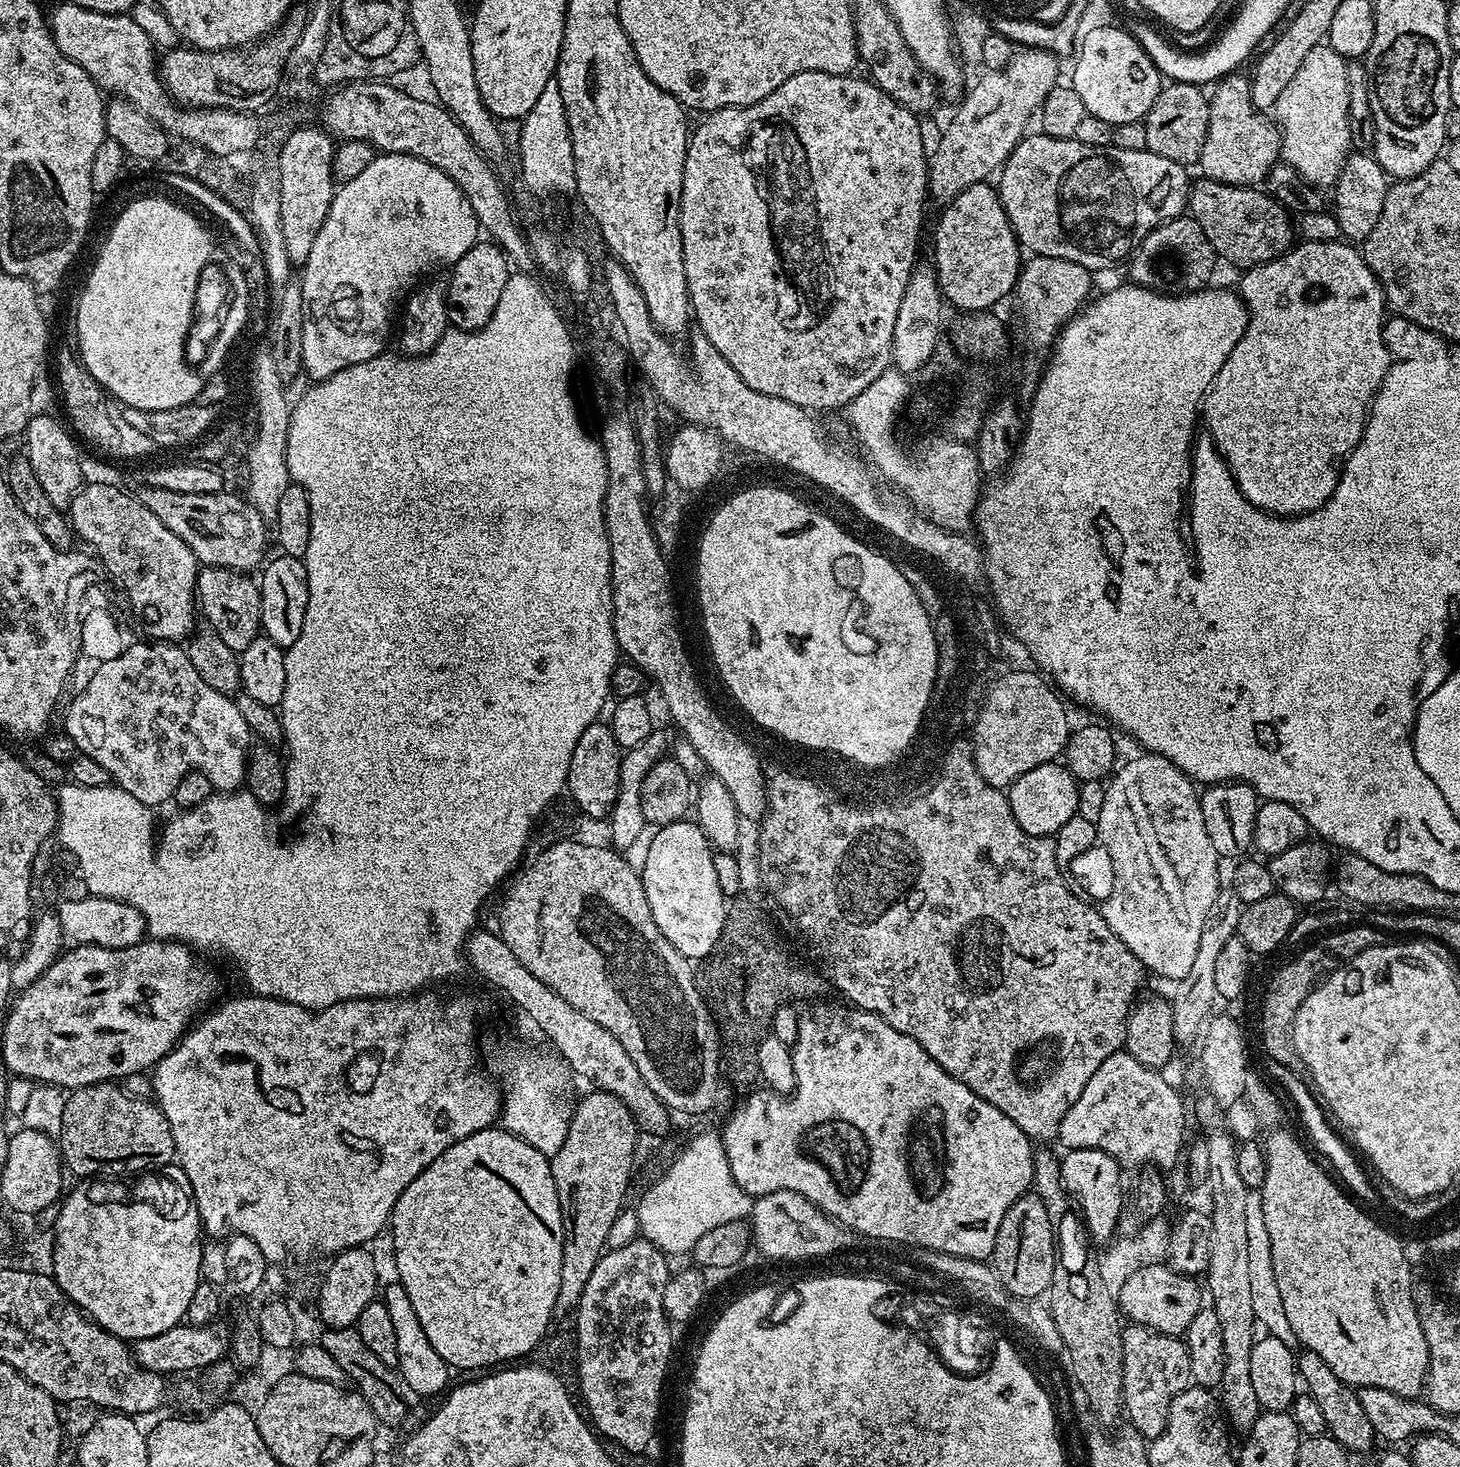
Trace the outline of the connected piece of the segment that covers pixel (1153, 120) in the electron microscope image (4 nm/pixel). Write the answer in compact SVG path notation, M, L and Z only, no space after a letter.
M1171 81L1161 87L1158 98L1144 117L1148 151L1178 162L1184 167L1197 165L1209 125L1209 97L1197 84Z

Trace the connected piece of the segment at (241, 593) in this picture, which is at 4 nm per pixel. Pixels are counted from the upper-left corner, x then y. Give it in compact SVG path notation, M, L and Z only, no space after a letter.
M201 567L196 573L196 599L199 611L206 619L207 627L212 628L237 654L261 635L260 589L251 575L236 572L232 568Z

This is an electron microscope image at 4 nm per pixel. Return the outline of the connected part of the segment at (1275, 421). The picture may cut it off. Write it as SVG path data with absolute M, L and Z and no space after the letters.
M1339 239L1328 242L1316 242L1304 240L1288 249L1278 258L1274 258L1265 264L1257 264L1255 268L1249 268L1243 273L1238 287L1238 295L1248 308L1249 322L1244 337L1234 346L1230 358L1218 370L1208 395L1204 397L1202 405L1202 420L1208 423L1207 435L1216 446L1217 452L1224 457L1224 462L1236 479L1236 484L1245 498L1255 508L1264 512L1271 512L1273 516L1303 516L1305 512L1313 512L1320 508L1332 497L1336 489L1337 469L1342 461L1352 451L1364 433L1364 423L1368 420L1368 413L1372 401L1376 399L1376 392L1380 383L1386 378L1390 363L1390 353L1387 344L1384 343L1384 326L1386 323L1386 305L1384 303L1384 291L1378 282L1378 278L1370 270L1370 266L1364 261L1363 255L1356 252L1351 243L1341 242Z

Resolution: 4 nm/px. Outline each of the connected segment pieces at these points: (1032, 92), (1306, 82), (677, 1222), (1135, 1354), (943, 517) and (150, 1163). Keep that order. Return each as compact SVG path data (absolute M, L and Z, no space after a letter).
M1038 48L1019 49L1013 53L1006 67L985 71L969 90L960 106L957 108L950 124L943 130L940 140L929 155L928 191L931 199L947 202L962 190L989 179L988 175L999 173L1010 153L1020 143L1027 131L1026 126L1032 116L1044 104L1046 94L1058 82L1057 57L1050 52Z
M1322 42L1298 66L1294 78L1274 109L1274 120L1280 130L1283 163L1290 165L1309 184L1335 185L1342 166L1353 151L1350 82L1346 78L1348 61Z
M704 1132L701 1136L694 1137L653 1184L656 1185L644 1196L642 1236L654 1246L658 1246L665 1254L691 1253L698 1238L702 1238L702 1234L714 1230L714 1226L722 1226L731 1220L747 1217L752 1210L753 1197L747 1196L734 1182L734 1174L730 1174L730 1166L726 1158L724 1141L717 1133L715 1136L712 1132Z
M1129 1323L1122 1331L1122 1390L1124 1391L1123 1415L1145 1441L1157 1440L1166 1430L1170 1406L1178 1394L1193 1383L1190 1370L1188 1345L1179 1336L1167 1336L1141 1324Z
M895 368L884 371L846 406L848 420L871 462L869 465L899 488L916 508L917 515L946 530L967 533L973 525L982 490L979 453L973 447L966 449L942 442L942 438L931 440L932 449L928 439L915 441L910 451L904 448L896 436L896 422L910 394L907 380L905 373Z
M116 1082L91 1084L75 1089L67 1097L58 1147L65 1169L80 1176L76 1178L120 1178L123 1172L144 1174L176 1160L172 1127L161 1108L151 1099L131 1096Z

